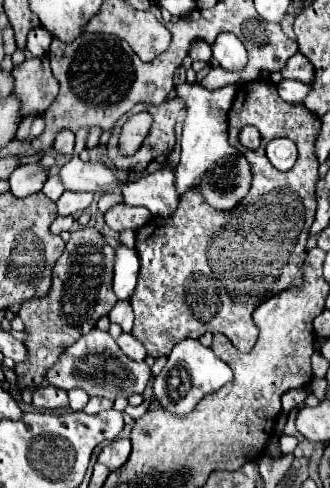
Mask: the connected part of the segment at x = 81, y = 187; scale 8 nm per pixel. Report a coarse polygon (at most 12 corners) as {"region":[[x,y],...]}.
{"region":[[88,128],[75,133],[74,157],[58,176],[70,192],[108,192],[116,176],[79,158]]}

